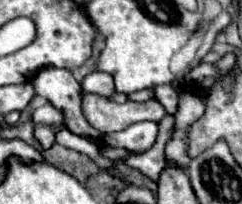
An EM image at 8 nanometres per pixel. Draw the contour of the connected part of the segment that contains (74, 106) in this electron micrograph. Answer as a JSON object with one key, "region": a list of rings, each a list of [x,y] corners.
{"region":[[[44,67],[36,73],[32,79],[32,85],[38,95],[48,99],[56,109],[60,109],[66,117],[66,127],[80,137],[104,141],[104,135],[100,135],[94,127],[88,125],[88,121],[82,115],[82,87],[72,77],[68,69],[58,67]]]}

